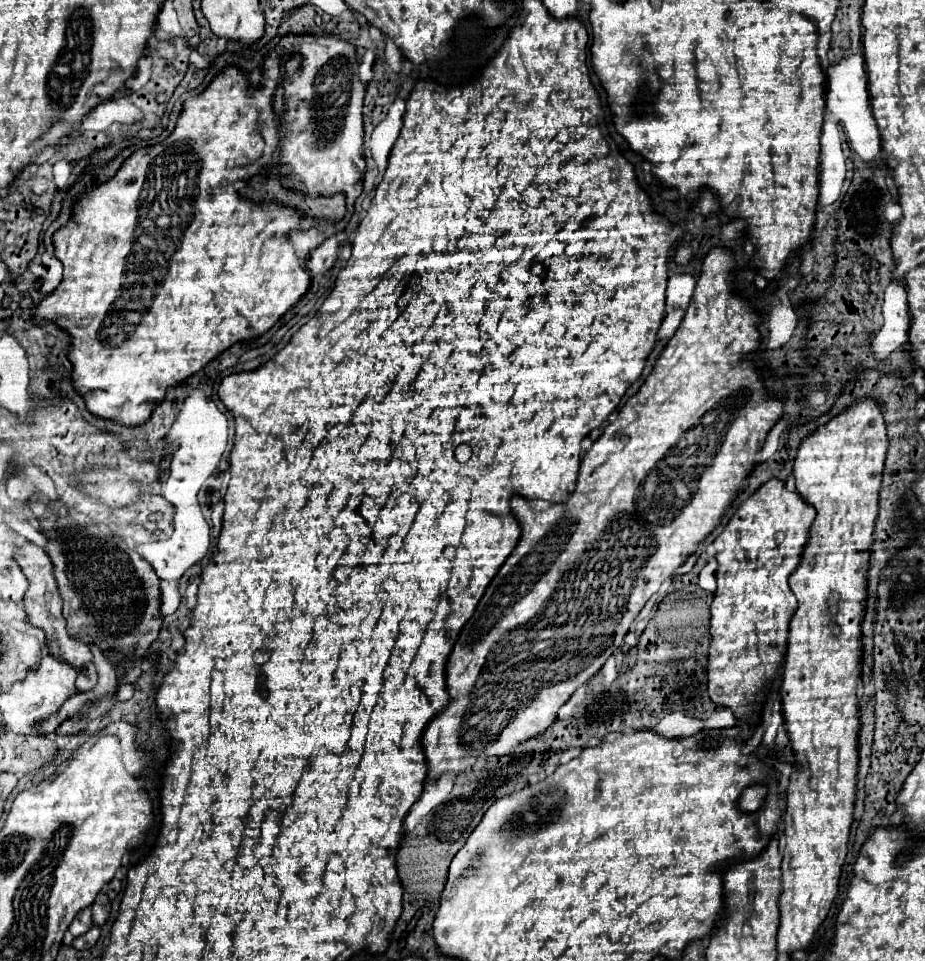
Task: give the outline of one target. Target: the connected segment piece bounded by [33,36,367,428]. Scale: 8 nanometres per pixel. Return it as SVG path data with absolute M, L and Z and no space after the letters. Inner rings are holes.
M303 36L301 40L297 40L297 48L299 48L299 54L301 54L301 68L293 74L293 76L287 76L287 88L291 88L291 110L287 110L285 114L283 114L283 118L281 118L281 124L279 124L279 120L277 120L277 116L275 116L275 110L273 110L273 96L275 96L275 90L277 90L277 86L281 84L281 80L283 80L283 76L281 76L281 66L279 66L279 62L281 62L281 58L285 56L285 54L281 54L279 52L279 48L275 48L275 50L271 50L271 54L267 56L267 60L265 60L265 84L263 84L263 88L261 90L253 90L253 88L249 88L249 82L247 82L247 76L241 72L241 70L237 70L237 68L225 68L219 76L215 76L215 80L209 84L209 88L205 90L205 92L201 92L199 96L195 96L193 100L187 100L185 102L185 110L181 112L181 116L179 116L179 120L177 120L177 128L173 130L173 134L165 140L165 142L161 142L161 144L157 144L157 146L149 146L149 148L141 148L141 150L137 150L133 156L129 156L125 162L123 162L123 166L119 168L119 172L115 174L115 178L111 178L107 184L101 184L101 186L97 186L95 190L89 190L81 200L77 200L77 204L75 204L75 214L73 214L73 218L69 220L69 224L65 226L65 228L61 228L61 230L57 230L55 232L55 236L53 236L53 246L55 246L55 256L61 260L61 264L63 264L63 282L59 284L59 288L53 292L53 294L49 294L47 298L43 298L39 304L37 304L37 308L35 308L35 312L33 312L33 318L35 318L35 322L37 324L41 324L41 322L53 322L53 324L57 324L61 330L65 330L65 332L69 332L69 336L71 336L71 348L69 348L69 360L71 360L71 364L73 364L73 388L83 396L83 400L85 400L85 404L87 404L87 410L91 412L91 414L95 414L95 416L99 416L99 418L107 418L107 420L113 420L113 422L117 422L117 424L121 424L121 426L129 426L129 428L135 428L135 426L141 426L141 424L145 424L149 418L151 418L151 414L153 414L153 408L157 406L157 402L163 402L165 400L165 392L167 392L167 388L171 388L171 386L177 386L177 384L181 384L183 380L187 380L187 378L191 378L193 374L197 374L199 370L203 370L213 358L217 358L223 350L227 350L227 348L231 348L233 344L237 344L237 342L247 342L247 340L255 340L255 338L259 338L259 336L263 336L287 310L291 310L299 300L301 300L301 296L307 292L307 288L309 288L309 282L311 282L311 272L307 270L307 266L305 266L305 262L307 262L307 256L309 256L309 252L311 250L315 250L317 246L321 246L327 238L331 238L331 236L335 236L337 232L341 232L341 230L345 230L345 226L347 226L347 222L349 222L349 218L353 216L353 204L355 204L355 200L357 200L357 196L363 192L363 176L365 176L365 154L363 154L363 136L365 136L365 132L363 132L363 96L365 96L365 88L363 88L363 84L359 82L359 76L357 76L357 70L359 70L359 58L357 58L357 54L355 54L355 50L351 50L351 44L349 42L343 42L341 38L311 38L311 36ZM275 150L281 150L279 152L279 158L277 160L273 160L273 154L275 154ZM247 166L251 166L251 178L253 176L257 176L257 174L263 174L267 168L271 168L271 166L279 166L279 170L277 170L277 174L279 174L279 178L281 178L281 184L283 184L283 188L287 188L287 190L297 190L297 192L303 192L303 194L307 194L307 196L333 196L333 194L345 194L345 198L347 198L347 214L345 214L345 218L343 218L343 222L335 222L335 226L313 226L313 228L309 228L309 230L301 230L301 218L299 218L299 214L295 214L295 210L283 210L281 206L277 206L277 204L267 204L267 206L255 206L253 202L249 202L249 200L245 200L245 198L241 198L231 186L223 186L223 184L233 184L235 180L229 176L233 170L237 170L237 168L247 168ZM213 186L219 186L219 188L215 188L215 192L209 191L211 196L203 197L203 190L213 190Z

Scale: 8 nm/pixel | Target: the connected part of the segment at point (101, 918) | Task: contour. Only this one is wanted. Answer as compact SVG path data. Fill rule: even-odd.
M99 894L99 898L95 898L91 910L93 910L93 922L95 922L95 926L103 926L105 920L109 918L109 912L111 912L109 898L105 894Z

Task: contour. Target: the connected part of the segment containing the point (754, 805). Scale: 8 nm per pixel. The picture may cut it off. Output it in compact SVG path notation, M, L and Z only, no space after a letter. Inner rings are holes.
M761 784L749 786L739 798L739 810L747 812L747 814L753 814L765 804L765 798L767 798L767 788L765 786L761 786Z

